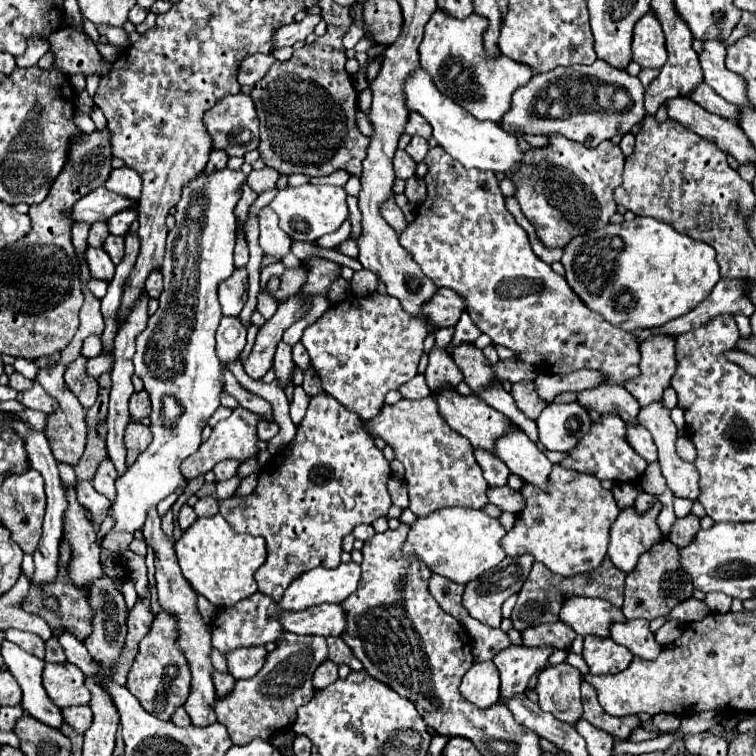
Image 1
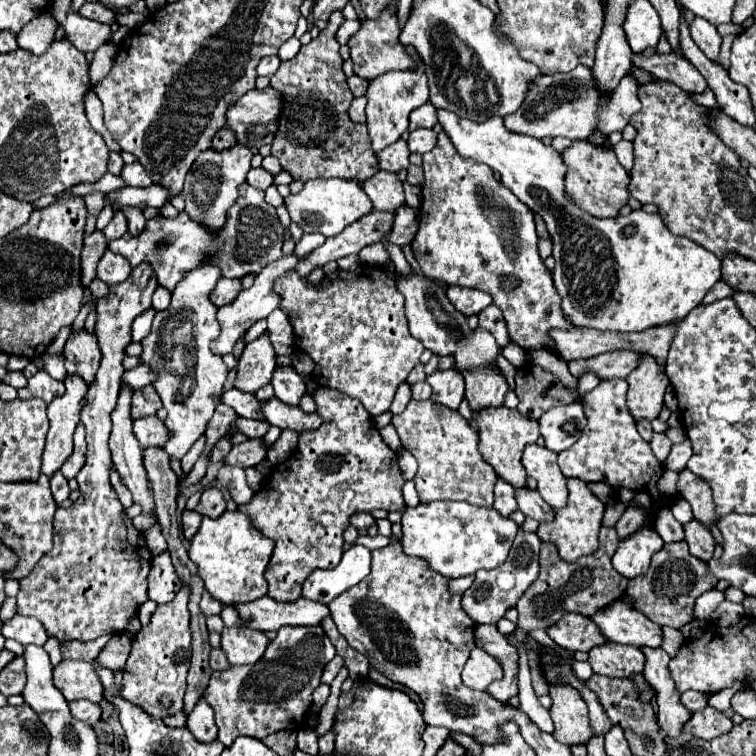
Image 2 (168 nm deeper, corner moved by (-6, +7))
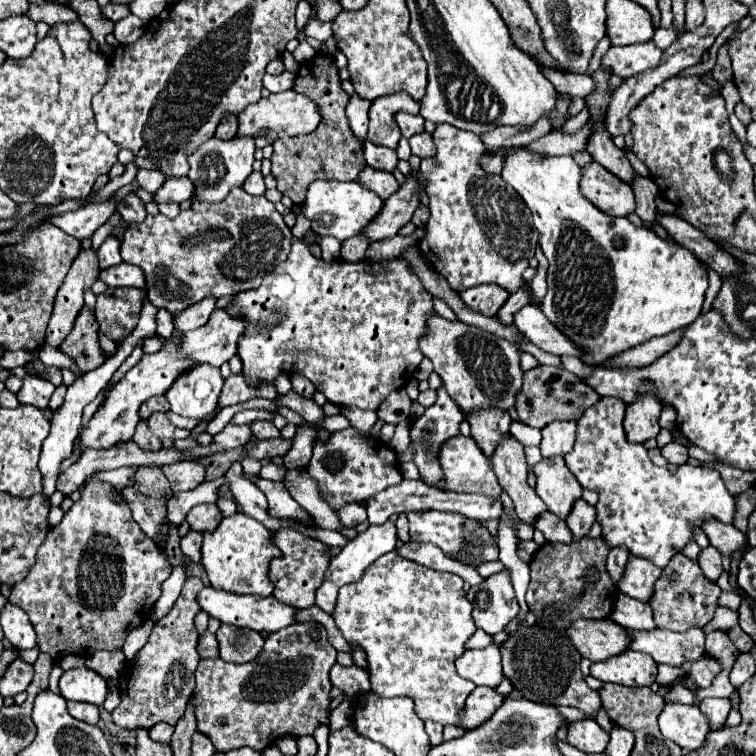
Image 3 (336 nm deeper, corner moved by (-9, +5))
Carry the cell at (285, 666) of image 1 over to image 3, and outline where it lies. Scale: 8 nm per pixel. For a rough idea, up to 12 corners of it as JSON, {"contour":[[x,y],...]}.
{"contour":[[293,623],[245,665],[201,659],[197,729],[263,751],[329,721],[337,651]]}

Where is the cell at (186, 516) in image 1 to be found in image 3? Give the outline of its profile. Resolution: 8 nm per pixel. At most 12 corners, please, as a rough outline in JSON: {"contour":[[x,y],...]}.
{"contour":[[203,533],[181,537],[181,551],[189,561],[201,559]]}

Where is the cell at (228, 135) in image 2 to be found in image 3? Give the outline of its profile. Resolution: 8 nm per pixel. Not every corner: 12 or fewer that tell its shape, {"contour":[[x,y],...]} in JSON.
{"contour":[[225,117],[217,139],[233,139],[237,135],[237,117]]}

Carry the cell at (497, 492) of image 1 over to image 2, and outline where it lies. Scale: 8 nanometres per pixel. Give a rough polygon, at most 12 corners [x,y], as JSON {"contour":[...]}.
{"contour":[[516,489],[516,501],[526,517],[552,521],[554,511],[540,493]]}

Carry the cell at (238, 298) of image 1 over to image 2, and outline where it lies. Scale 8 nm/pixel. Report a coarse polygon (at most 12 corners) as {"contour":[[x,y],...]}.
{"contour":[[220,279],[210,301],[222,307],[240,293],[240,279]]}

